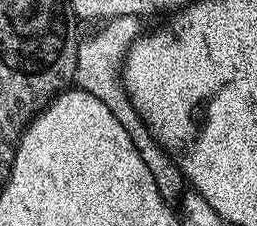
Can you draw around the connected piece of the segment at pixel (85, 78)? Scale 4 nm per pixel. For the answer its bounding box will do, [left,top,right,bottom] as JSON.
[74,16,185,203]

